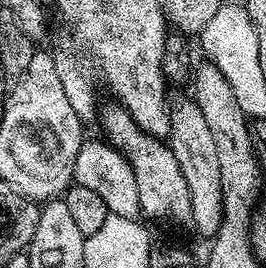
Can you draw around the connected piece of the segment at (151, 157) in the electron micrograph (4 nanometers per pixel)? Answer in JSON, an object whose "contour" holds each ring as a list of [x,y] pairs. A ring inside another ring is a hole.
{"contour":[[[112,105],[100,112],[99,124],[105,130],[109,146],[120,151],[135,173],[135,183],[140,189],[140,205],[144,214],[153,219],[166,219],[169,223],[192,224],[191,194],[187,180],[175,159],[168,142],[156,135],[148,135],[120,105]]]}

